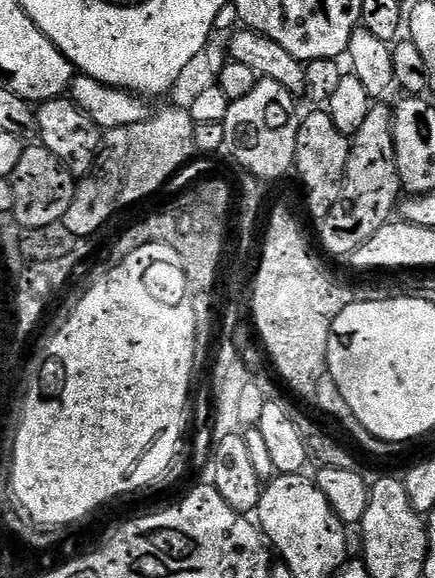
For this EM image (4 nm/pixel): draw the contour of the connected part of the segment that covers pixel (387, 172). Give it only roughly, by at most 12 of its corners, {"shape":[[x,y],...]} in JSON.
{"shape":[[375,103],[352,136],[344,192],[377,206],[403,191],[392,112]]}

